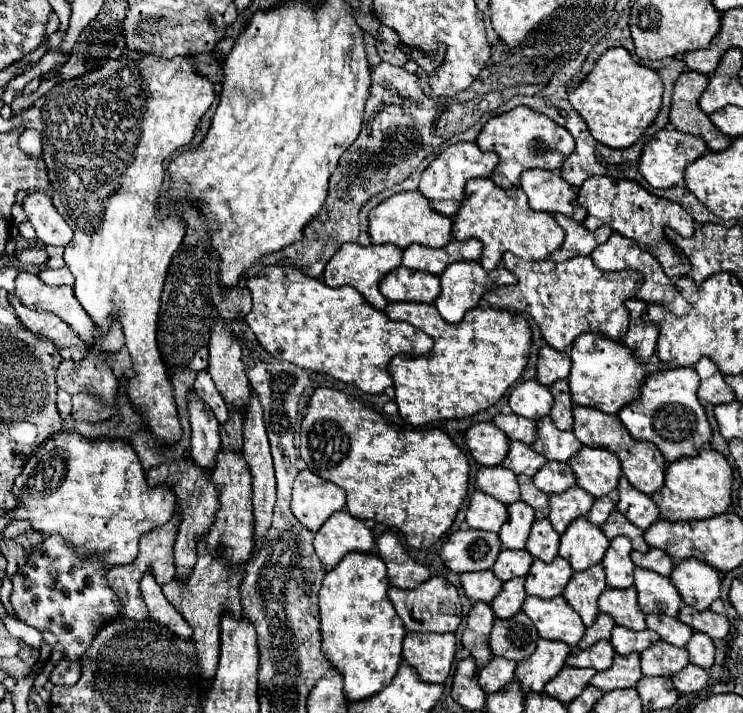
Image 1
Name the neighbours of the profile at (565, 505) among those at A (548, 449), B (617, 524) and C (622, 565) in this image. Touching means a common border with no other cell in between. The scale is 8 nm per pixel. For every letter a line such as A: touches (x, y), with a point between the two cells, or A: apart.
A: apart
B: apart
C: apart

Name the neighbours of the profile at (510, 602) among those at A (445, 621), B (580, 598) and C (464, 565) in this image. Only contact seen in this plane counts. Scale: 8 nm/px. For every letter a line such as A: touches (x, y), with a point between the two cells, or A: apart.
A: apart
B: apart
C: apart

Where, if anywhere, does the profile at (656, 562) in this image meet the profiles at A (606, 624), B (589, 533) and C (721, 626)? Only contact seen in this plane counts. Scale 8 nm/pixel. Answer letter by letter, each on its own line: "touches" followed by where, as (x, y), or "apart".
A: apart
B: apart
C: apart

